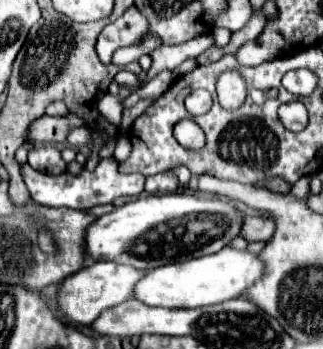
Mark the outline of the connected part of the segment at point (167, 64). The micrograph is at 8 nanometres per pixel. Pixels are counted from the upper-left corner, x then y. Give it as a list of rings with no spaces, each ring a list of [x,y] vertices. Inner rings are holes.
[[[206,33],[206,35],[200,35],[200,37],[190,39],[186,43],[180,43],[180,45],[162,45],[162,47],[154,49],[152,51],[152,69],[146,73],[146,79],[138,81],[138,87],[152,81],[160,71],[174,69],[182,61],[186,61],[188,57],[198,57],[210,45],[212,45],[212,33]]]

